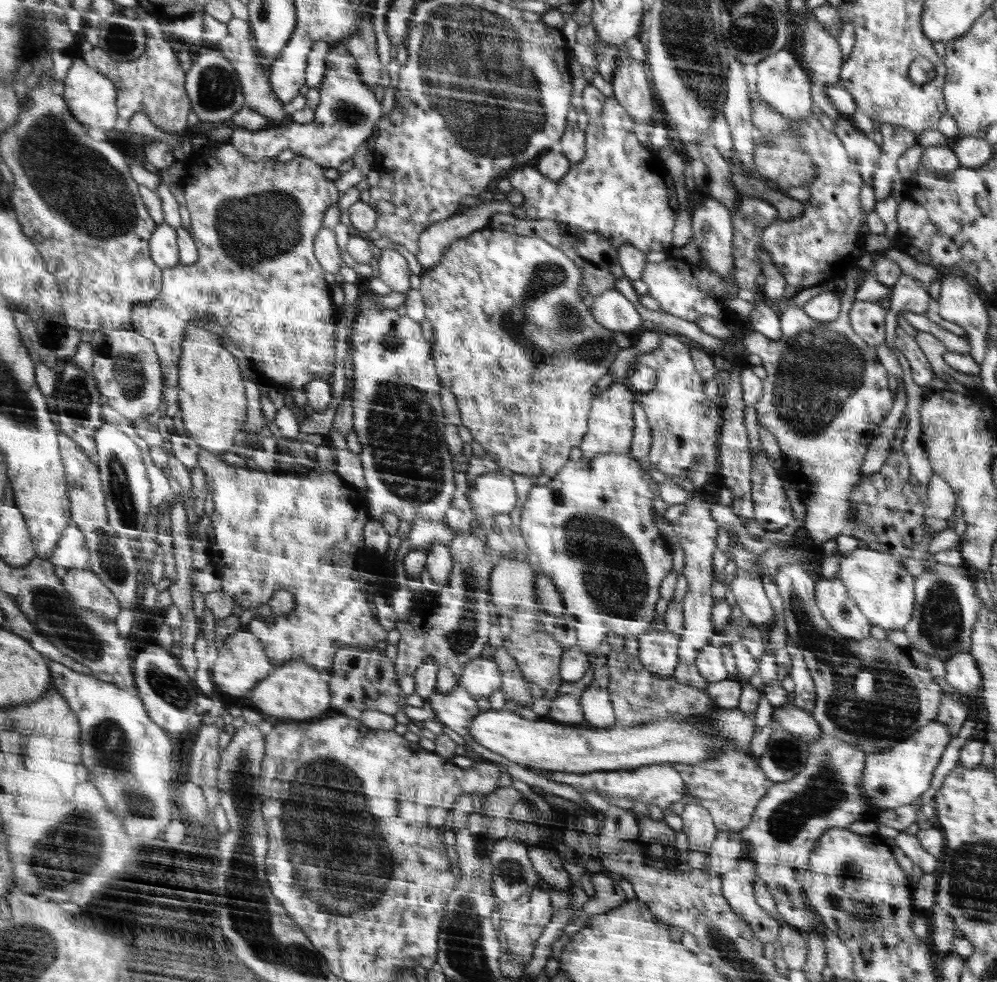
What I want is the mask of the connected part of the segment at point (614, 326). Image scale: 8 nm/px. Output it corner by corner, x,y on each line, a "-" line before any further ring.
615,288
594,297
590,305
592,313
604,328
630,333
642,322
634,303

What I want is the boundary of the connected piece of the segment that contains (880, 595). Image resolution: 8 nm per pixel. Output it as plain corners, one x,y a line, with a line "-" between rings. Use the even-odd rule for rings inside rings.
855,548
853,551
841,554
840,571
837,573
838,578
850,590
852,600
860,610
863,611
864,616
867,616
871,625
879,626
884,631
903,630
906,624
912,618
912,608
914,608
914,578
900,568
897,558
892,558
891,553
880,552
876,549
869,548

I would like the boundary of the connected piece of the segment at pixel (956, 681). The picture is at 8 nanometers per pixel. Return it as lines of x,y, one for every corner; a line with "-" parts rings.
969,652
955,654
945,663
946,682
960,692
974,692
981,689
981,672
976,660

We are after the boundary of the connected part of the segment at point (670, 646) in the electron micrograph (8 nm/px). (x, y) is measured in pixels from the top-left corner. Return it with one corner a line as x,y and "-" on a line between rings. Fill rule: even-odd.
654,629
638,636
638,657
644,668
661,678
672,677
678,664
677,646
680,638
681,635

